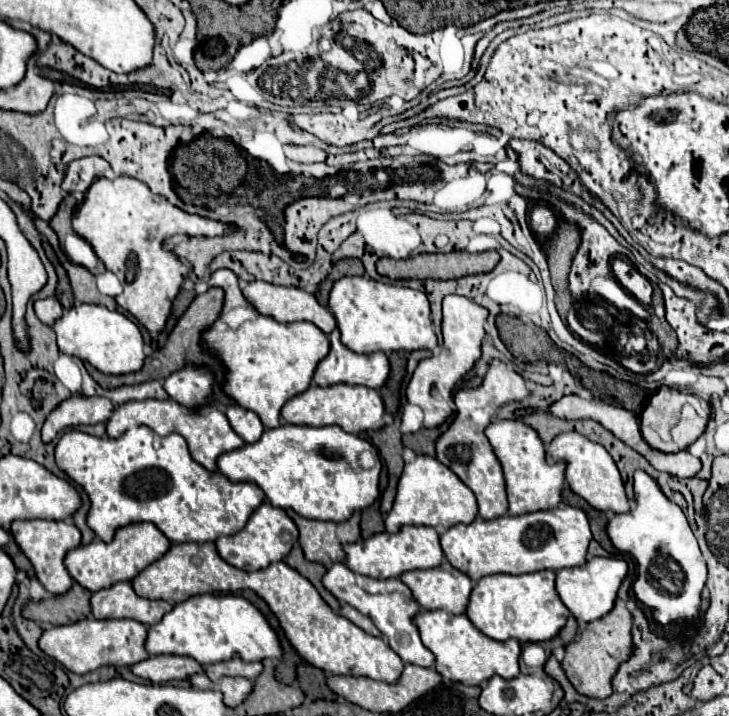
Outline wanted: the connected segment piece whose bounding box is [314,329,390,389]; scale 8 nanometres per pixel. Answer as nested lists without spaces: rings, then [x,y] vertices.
[[[340,331],[330,333],[330,353],[320,361],[314,373],[314,383],[330,387],[338,383],[364,385],[380,389],[390,373],[390,361],[384,353],[358,355],[340,343]]]

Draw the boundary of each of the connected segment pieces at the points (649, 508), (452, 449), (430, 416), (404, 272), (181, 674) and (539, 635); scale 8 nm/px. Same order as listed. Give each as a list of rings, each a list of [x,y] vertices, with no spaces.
[[[644,471],[634,473],[634,493],[636,509],[614,515],[608,521],[608,535],[616,549],[634,555],[638,561],[638,577],[632,589],[636,599],[648,607],[654,623],[670,627],[668,631],[690,635],[692,627],[698,625],[700,595],[706,585],[706,559],[682,509]]]
[[[494,361],[488,367],[488,373],[480,387],[476,389],[460,389],[454,397],[456,403],[456,415],[450,423],[448,431],[442,433],[442,437],[436,443],[436,459],[448,465],[476,495],[480,517],[482,519],[496,519],[508,513],[508,499],[506,499],[506,483],[502,465],[484,435],[484,429],[492,423],[498,409],[512,403],[512,401],[524,401],[530,395],[528,383],[510,367],[506,367],[502,361]]]
[[[464,295],[444,297],[442,311],[444,311],[442,351],[440,351],[440,355],[434,355],[434,357],[418,363],[414,377],[412,377],[412,381],[406,389],[408,403],[418,405],[424,411],[424,427],[428,427],[428,429],[442,425],[452,415],[450,401],[452,401],[452,395],[454,395],[454,387],[474,367],[474,363],[480,359],[482,341],[484,341],[484,335],[486,335],[484,325],[486,325],[486,319],[488,319],[488,309],[484,309],[482,305],[474,303],[472,299],[468,299]]]
[[[486,251],[486,253],[424,253],[410,259],[390,259],[384,257],[376,263],[376,269],[380,275],[386,275],[390,279],[458,279],[464,275],[478,275],[478,273],[490,273],[496,263],[500,261],[498,251]]]
[[[156,655],[146,661],[132,665],[132,673],[148,679],[152,683],[166,683],[166,681],[184,681],[194,673],[202,673],[204,667],[194,661],[192,657],[178,657],[178,655]]]
[[[536,571],[526,575],[488,575],[482,577],[472,589],[468,619],[490,639],[508,641],[518,639],[520,643],[540,643],[558,635],[566,625],[570,613],[564,609],[556,589],[554,571]]]

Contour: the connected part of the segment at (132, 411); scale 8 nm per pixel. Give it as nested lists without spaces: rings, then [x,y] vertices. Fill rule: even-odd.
[[[170,399],[168,401],[128,401],[124,405],[118,405],[112,417],[108,419],[106,429],[108,429],[108,437],[118,439],[128,427],[140,427],[140,425],[150,427],[160,437],[170,433],[180,433],[190,447],[192,459],[202,467],[206,467],[208,471],[218,471],[216,459],[222,453],[228,453],[232,449],[240,449],[242,445],[246,445],[244,439],[230,427],[226,415],[220,413],[214,405],[206,405],[200,411],[190,411]]]

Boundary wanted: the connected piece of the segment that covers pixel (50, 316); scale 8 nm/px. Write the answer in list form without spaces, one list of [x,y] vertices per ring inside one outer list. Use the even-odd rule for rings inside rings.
[[[56,297],[36,301],[36,303],[34,303],[34,309],[36,309],[38,319],[40,319],[44,325],[54,325],[54,321],[60,319],[60,317],[62,317],[62,311],[64,311],[64,307],[58,303]]]

